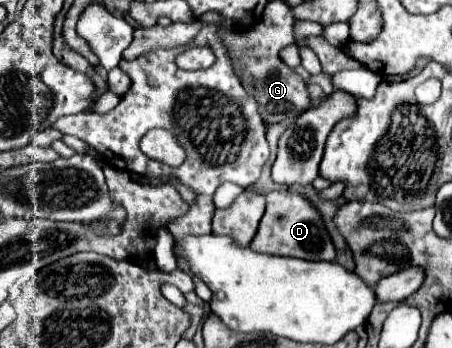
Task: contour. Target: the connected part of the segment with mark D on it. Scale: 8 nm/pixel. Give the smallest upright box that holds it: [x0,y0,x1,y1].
[249,190,335,260]

